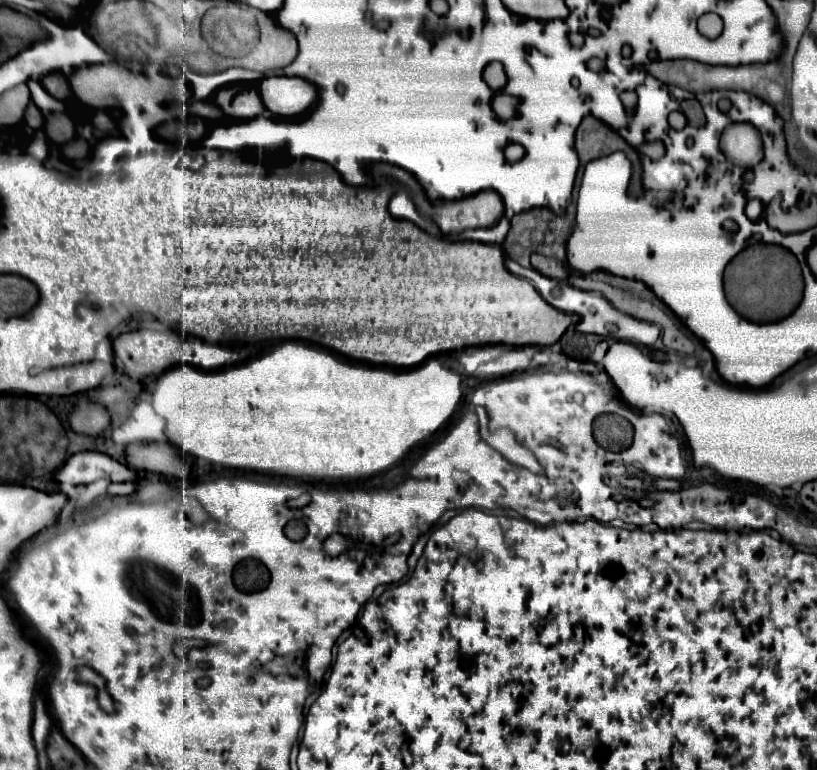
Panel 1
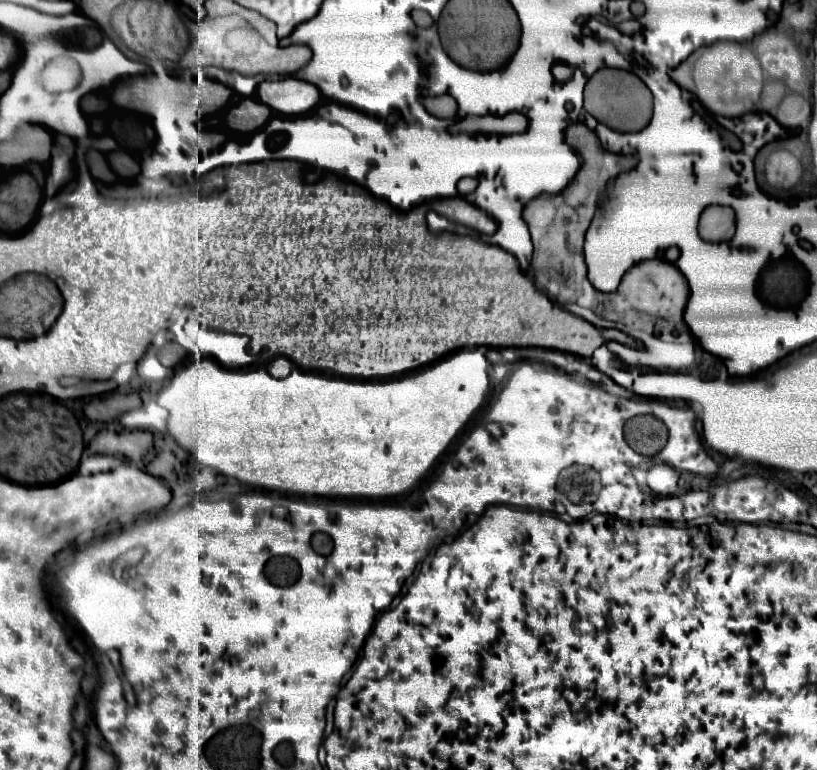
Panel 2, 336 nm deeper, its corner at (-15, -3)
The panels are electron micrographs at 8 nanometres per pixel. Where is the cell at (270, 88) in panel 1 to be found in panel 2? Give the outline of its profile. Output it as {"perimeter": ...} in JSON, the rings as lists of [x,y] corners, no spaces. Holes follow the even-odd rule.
{"perimeter":[[[283,78],[277,82],[265,80],[257,86],[257,94],[263,104],[289,116],[309,112],[321,98],[317,86],[299,78]]]}

